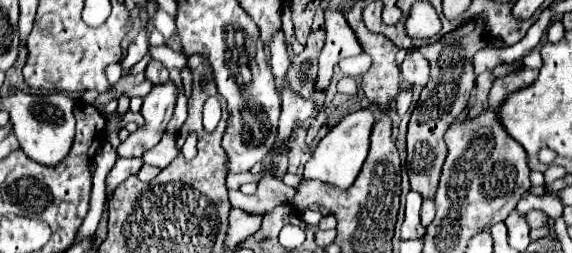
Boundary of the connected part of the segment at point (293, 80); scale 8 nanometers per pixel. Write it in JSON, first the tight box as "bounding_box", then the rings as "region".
{"bounding_box":[288,31,324,99],"region":[[[314,31],[308,35],[308,43],[300,55],[294,57],[294,63],[288,71],[288,85],[298,91],[304,99],[310,99],[314,95],[314,79],[318,69],[318,55],[324,47],[324,31]]]}

